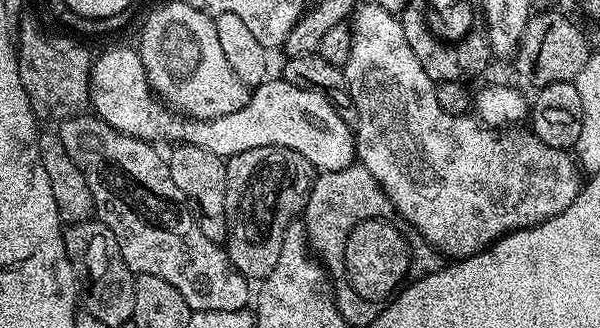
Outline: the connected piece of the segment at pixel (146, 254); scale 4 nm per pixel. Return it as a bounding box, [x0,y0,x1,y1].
[58,114,250,312]

